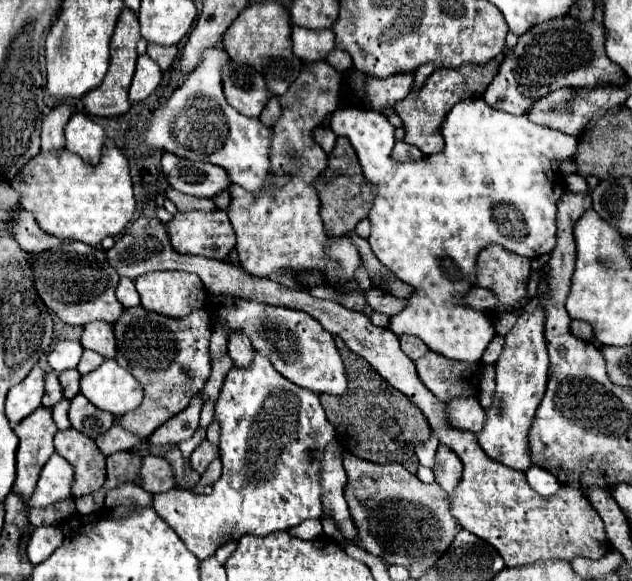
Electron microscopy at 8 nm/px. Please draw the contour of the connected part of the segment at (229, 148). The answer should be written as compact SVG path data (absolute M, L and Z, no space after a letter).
M218 47L204 51L204 57L196 71L192 71L188 79L172 93L166 105L152 115L146 131L140 135L138 151L172 151L192 161L218 165L228 173L228 179L232 183L244 187L246 191L260 191L268 185L282 187L282 183L286 183L290 177L272 175L272 127L264 125L256 117L244 117L224 99L220 71L228 59L228 53Z

